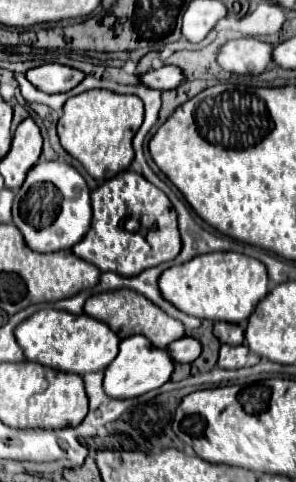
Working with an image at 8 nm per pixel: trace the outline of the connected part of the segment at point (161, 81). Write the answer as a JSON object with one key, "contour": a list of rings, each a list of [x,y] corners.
{"contour":[[[162,66],[158,70],[150,70],[146,74],[140,76],[142,84],[156,88],[156,90],[174,90],[182,80],[184,80],[184,72],[176,66]]]}

